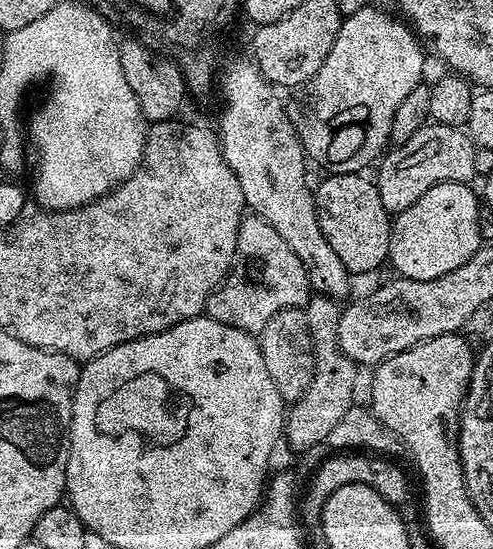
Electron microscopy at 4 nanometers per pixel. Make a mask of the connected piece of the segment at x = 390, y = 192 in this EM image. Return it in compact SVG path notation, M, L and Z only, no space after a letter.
M427 122L426 126L421 127L415 135L408 137L408 141L391 146L377 164L379 167L376 182L384 209L390 212L391 216L395 216L404 209L416 205L416 201L420 201L420 197L424 197L424 193L428 193L428 189L432 189L436 185L441 183L469 184L470 178L475 178L476 175L474 170L475 150L476 144L465 130L446 127L443 123Z

